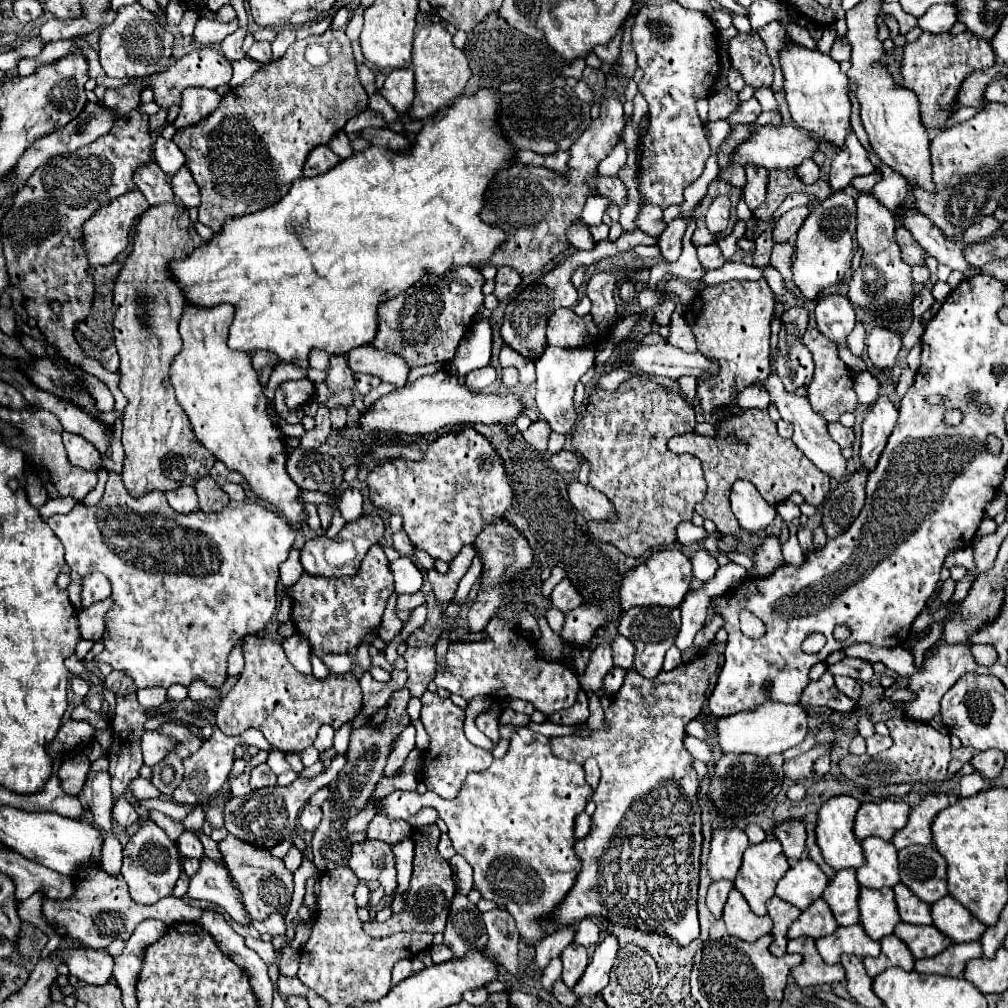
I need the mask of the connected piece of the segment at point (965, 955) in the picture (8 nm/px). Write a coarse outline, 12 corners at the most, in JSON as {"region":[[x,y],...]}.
{"region":[[980,942],[950,944],[916,960],[922,974],[960,976],[966,962],[982,958]]}

